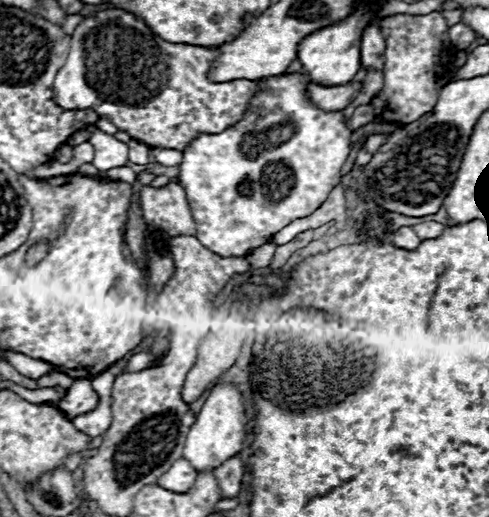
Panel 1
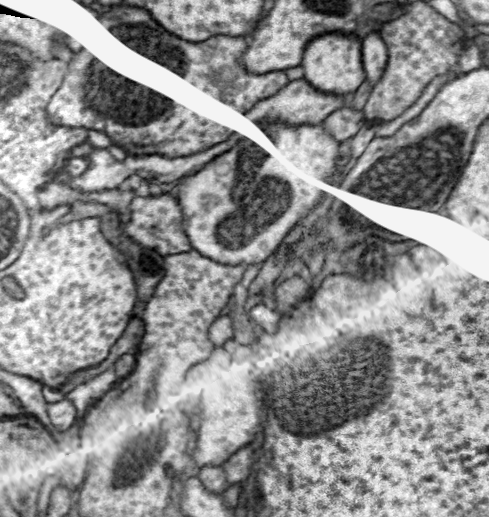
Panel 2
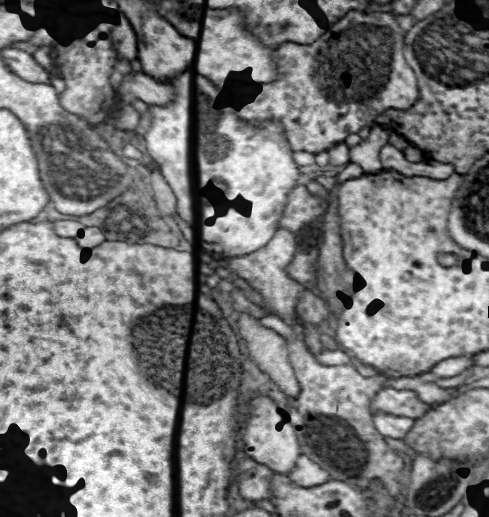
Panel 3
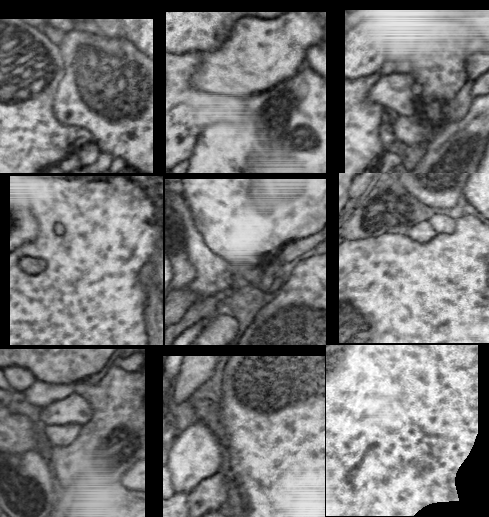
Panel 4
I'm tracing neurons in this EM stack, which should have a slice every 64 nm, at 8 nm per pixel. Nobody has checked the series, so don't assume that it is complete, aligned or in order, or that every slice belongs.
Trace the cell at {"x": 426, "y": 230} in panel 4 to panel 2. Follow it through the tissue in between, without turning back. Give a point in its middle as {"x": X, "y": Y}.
{"x": 404, "y": 271}

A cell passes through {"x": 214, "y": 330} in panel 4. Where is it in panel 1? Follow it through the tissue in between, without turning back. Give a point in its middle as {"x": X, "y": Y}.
{"x": 221, "y": 351}

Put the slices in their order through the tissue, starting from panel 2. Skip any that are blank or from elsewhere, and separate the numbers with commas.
2, 1, 3, 4

